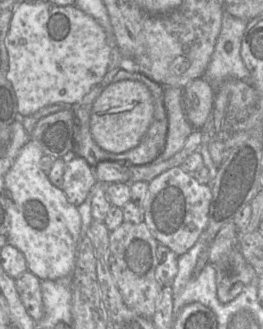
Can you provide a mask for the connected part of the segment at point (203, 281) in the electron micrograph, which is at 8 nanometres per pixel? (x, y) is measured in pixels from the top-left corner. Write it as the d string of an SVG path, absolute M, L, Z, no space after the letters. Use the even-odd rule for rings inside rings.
M208 263L198 277L191 278L184 290L174 299L174 313L180 313L183 308L193 302L199 302L209 307L214 313L219 313L216 301L217 296L216 285L216 268L213 264Z

